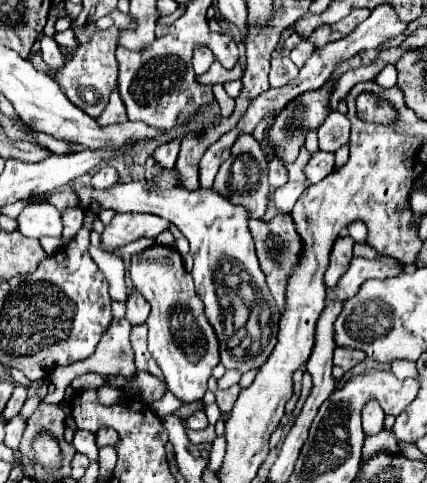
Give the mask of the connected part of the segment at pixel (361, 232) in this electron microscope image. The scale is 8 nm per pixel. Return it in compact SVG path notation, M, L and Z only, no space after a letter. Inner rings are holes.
M354 221L354 223L350 225L350 237L352 237L354 241L358 241L358 243L364 243L366 237L368 237L368 227L366 227L366 223Z

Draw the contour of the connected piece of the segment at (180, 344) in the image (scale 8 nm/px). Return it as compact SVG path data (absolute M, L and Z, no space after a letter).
M152 245L132 255L130 279L138 293L150 303L148 351L156 359L166 377L168 389L184 403L194 403L206 393L212 369L220 363L220 343L214 327L204 315L204 303L194 289L192 275L184 269L184 261L174 247Z

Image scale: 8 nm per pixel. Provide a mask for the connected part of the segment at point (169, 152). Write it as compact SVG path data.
M172 139L168 143L162 143L156 151L154 151L154 159L162 165L162 167L172 167L176 163L178 157L178 149L180 149L180 139Z

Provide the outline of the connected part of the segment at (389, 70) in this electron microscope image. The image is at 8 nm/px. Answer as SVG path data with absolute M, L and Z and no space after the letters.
M388 64L375 78L378 85L383 89L389 89L396 85L397 70L394 64Z

